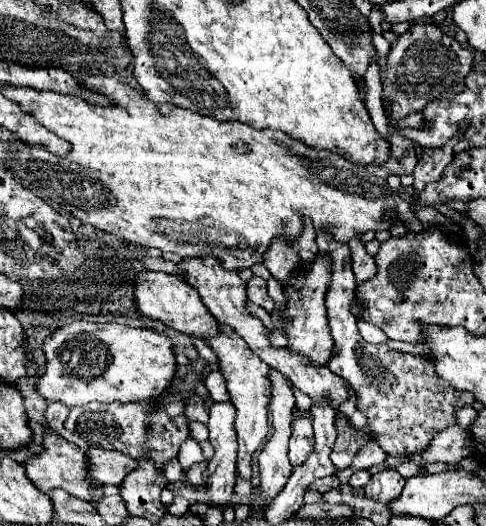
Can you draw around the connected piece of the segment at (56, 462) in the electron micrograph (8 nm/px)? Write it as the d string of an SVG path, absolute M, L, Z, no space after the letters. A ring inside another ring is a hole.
M48 432L44 436L44 452L38 458L30 458L26 462L26 474L34 482L34 486L42 492L50 492L56 488L62 488L74 496L80 496L88 502L98 502L102 498L102 492L98 490L100 486L88 478L88 458L86 454L72 442L64 440L56 432Z

